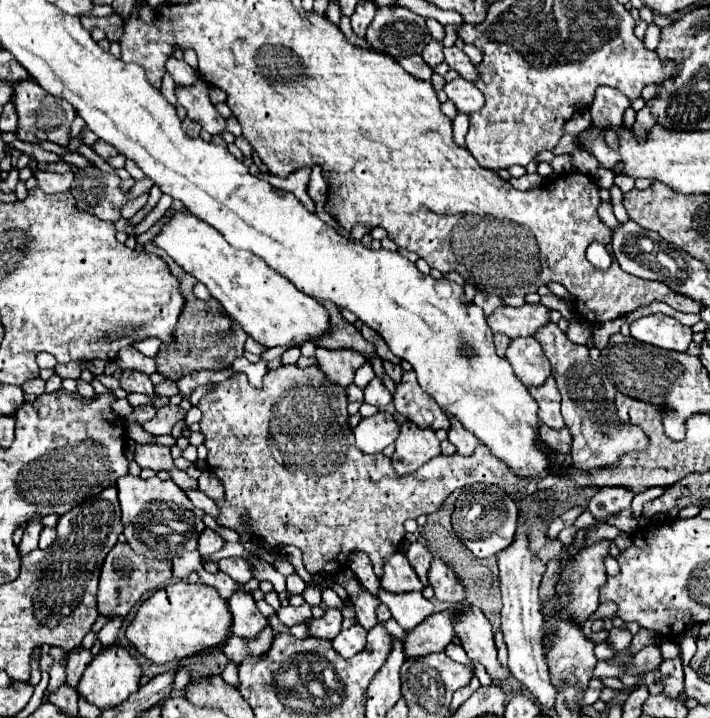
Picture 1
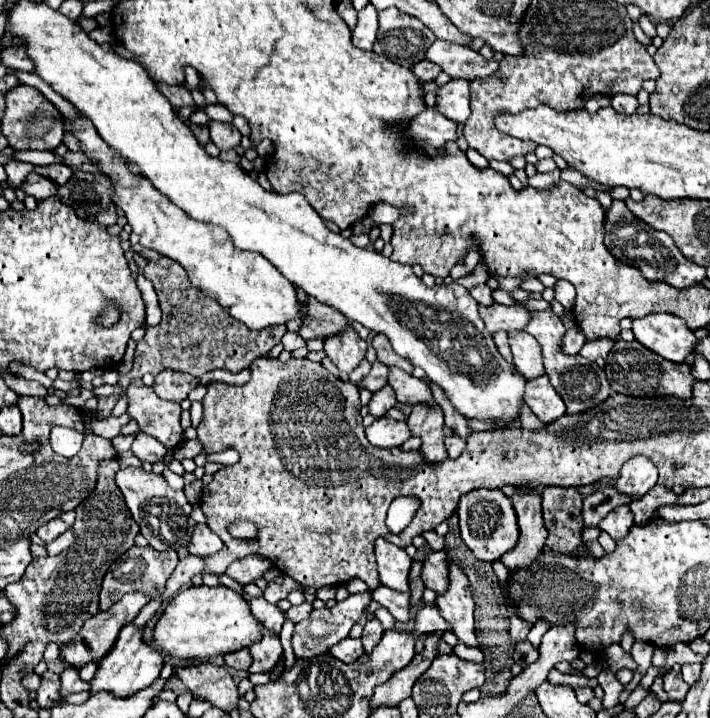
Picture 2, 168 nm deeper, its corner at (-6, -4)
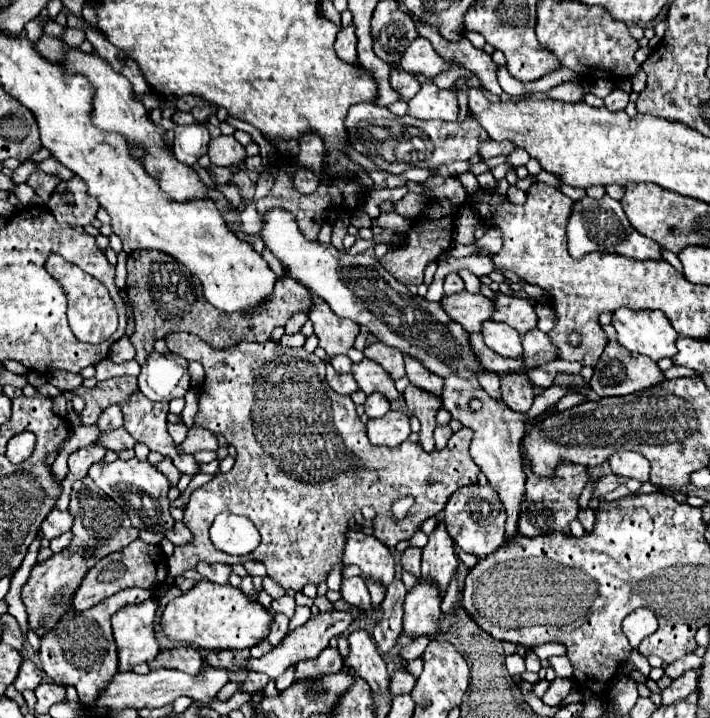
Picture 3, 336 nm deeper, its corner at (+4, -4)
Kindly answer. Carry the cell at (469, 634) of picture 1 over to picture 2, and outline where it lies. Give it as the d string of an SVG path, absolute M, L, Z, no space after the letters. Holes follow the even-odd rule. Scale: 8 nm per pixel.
M446 558L446 564L448 564L450 584L446 592L436 596L436 606L440 608L442 616L450 622L452 632L456 634L458 640L466 642L468 646L478 646L474 634L474 602L468 578L460 570L460 566L456 566L450 558Z

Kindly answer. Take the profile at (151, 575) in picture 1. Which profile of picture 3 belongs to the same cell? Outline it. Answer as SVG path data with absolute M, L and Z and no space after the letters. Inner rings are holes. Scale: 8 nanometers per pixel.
M134 540L124 550L104 556L82 580L82 584L80 584L80 588L74 596L72 606L76 610L88 610L88 608L100 604L104 598L108 598L108 596L112 596L112 594L116 594L124 588L130 588L130 586L156 590L156 558L158 558L158 586L160 586L168 576L168 568L166 568L166 562L164 562L166 558L164 558L158 544L146 544L142 540Z

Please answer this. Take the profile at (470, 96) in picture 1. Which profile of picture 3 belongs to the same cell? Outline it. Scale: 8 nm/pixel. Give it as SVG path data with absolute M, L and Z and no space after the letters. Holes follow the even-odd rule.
M424 82L420 92L408 102L408 114L420 120L458 120L458 98L456 90L438 88L434 82Z

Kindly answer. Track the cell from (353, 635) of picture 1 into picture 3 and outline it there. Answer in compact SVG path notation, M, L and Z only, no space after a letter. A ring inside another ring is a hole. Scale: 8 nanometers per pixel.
M326 646L316 658L304 660L304 662L296 664L296 676L294 676L294 680L322 676L322 674L328 674L328 672L338 672L342 666L344 666L344 660L342 660L338 648Z

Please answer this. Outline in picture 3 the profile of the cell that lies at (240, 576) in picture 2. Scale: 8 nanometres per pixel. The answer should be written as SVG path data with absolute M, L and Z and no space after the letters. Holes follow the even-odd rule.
M200 564L200 568L196 570L216 584L226 584L228 576L232 574L232 566L228 564Z

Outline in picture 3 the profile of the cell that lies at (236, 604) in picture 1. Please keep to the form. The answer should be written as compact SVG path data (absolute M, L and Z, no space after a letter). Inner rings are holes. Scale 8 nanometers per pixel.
M248 670L246 672L246 680L242 684L242 692L258 692L262 690L266 684L268 684L268 676L264 676L264 672L254 672L254 670Z

